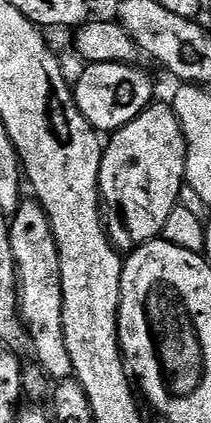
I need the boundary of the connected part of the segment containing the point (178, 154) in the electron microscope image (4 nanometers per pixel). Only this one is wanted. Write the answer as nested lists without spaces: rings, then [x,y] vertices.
[[[153,102],[134,121],[120,128],[107,140],[100,166],[100,197],[102,218],[112,240],[113,247],[121,253],[131,253],[143,243],[148,243],[161,234],[167,218],[176,206],[180,189],[185,186],[184,166],[188,150],[178,117],[167,102]]]

